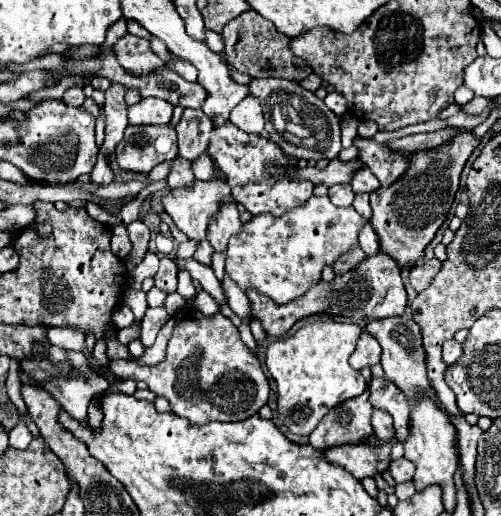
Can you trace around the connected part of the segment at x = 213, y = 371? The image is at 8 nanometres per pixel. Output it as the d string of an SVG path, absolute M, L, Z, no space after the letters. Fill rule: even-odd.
M192 307L182 309L178 317L182 319L176 323L172 331L172 337L168 341L168 353L162 363L154 367L144 367L144 365L138 365L136 361L116 359L116 361L110 361L110 371L116 377L134 377L136 381L144 381L150 391L168 399L174 415L188 419L192 425L206 425L210 421L244 421L254 413L258 413L260 407L266 405L268 401L270 383L262 371L258 357L240 339L240 333L232 325L232 321L222 313L206 317Z

